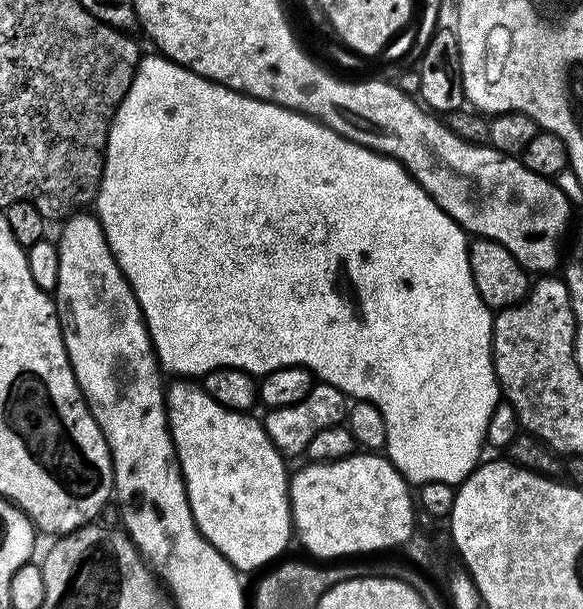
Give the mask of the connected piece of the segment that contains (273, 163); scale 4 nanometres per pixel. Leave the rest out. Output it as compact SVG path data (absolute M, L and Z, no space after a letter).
M145 53L141 57L140 67L136 69L134 80L130 84L126 96L121 100L112 121L112 127L108 133L108 147L104 153L104 175L100 177L100 191L96 193L94 211L96 210L97 216L100 217L100 226L104 229L101 230L102 237L106 240L118 268L123 272L124 278L130 284L130 288L138 300L140 311L144 317L144 327L148 330L148 338L156 352L156 360L161 371L168 373L169 370L170 373L176 374L172 376L194 376L190 374L203 376L212 370L228 367L242 370L251 376L263 376L269 374L271 370L277 370L283 366L304 366L311 370L321 383L333 385L349 399L373 405L382 414L386 428L383 449L386 451L388 461L403 476L405 482L409 484L441 482L442 484L450 484L454 488L465 482L472 475L472 471L481 465L480 453L486 450L484 441L486 428L490 424L490 416L494 416L494 408L502 401L500 381L496 379L496 365L492 362L492 319L494 314L488 309L482 296L478 296L478 288L472 279L468 260L469 235L434 199L425 193L400 162L396 162L393 158L385 158L384 155L378 154L374 150L367 150L365 146L359 146L346 140L329 126L324 126L306 114L299 114L296 110L287 110L284 106L273 102L264 102L260 98L250 98L247 94L239 94L237 90L219 86L217 82L203 78L201 74L195 74L194 71L179 66L177 62L171 62L169 58L165 58L159 53L151 53Z

